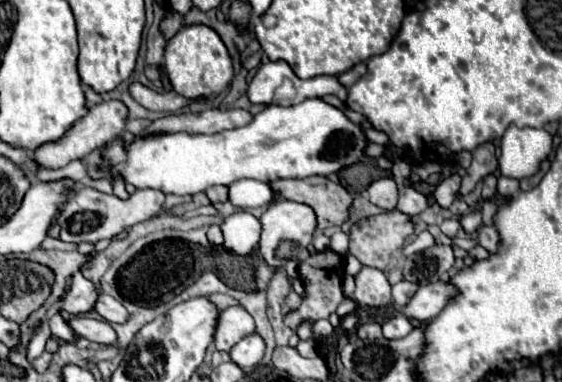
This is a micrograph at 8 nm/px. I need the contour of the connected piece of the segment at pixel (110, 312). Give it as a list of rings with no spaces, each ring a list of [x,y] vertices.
[[[100,293],[96,303],[94,303],[94,313],[98,313],[102,319],[110,321],[110,323],[124,323],[128,319],[126,309],[110,295]]]

